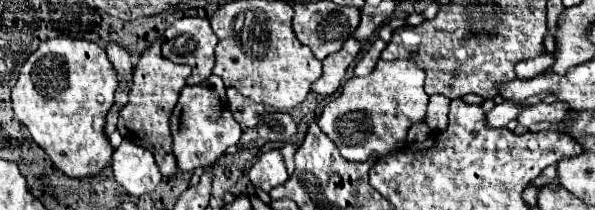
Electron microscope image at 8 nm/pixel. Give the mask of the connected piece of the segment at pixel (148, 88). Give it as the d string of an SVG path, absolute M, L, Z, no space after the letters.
M161 40L153 42L145 54L141 54L139 64L133 72L133 86L129 92L129 102L119 110L117 130L123 138L137 146L145 146L155 156L155 162L163 176L171 176L177 170L177 162L171 154L171 134L169 134L169 114L173 112L179 92L185 86L187 76L191 74L189 66L179 66L161 56Z

